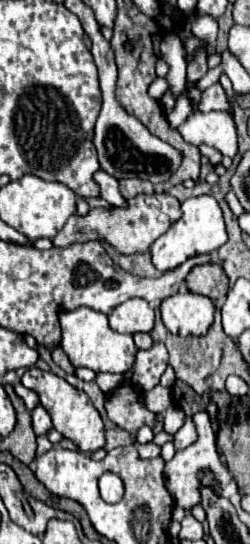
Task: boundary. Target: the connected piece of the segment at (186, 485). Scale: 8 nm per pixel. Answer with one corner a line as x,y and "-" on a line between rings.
198,411
198,413
192,415
192,419
194,419
196,431
198,431
196,443
192,443
190,447
186,447
186,449
182,449
182,451
176,451
174,459
168,461
166,467
164,467
164,485
166,485
168,493
172,495
176,507
184,509
186,513
190,513
192,507
200,505
200,493
198,493
200,481
198,481
198,473
200,473
202,469
212,469
221,487
224,487
232,480
232,476
226,464
223,462
223,459
218,457
218,451
216,451
216,445
214,445
214,431
212,431
212,427
210,427
208,415
206,415
204,411

